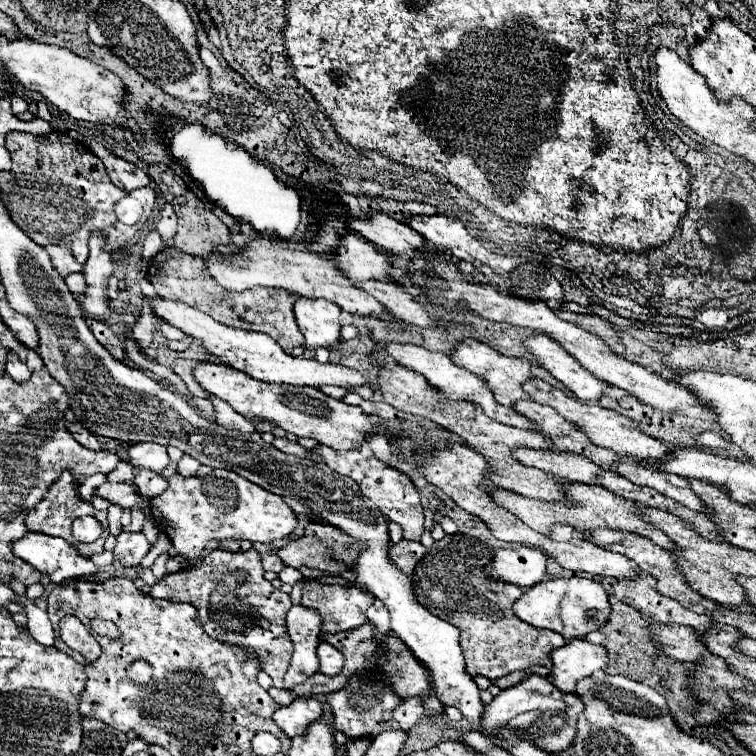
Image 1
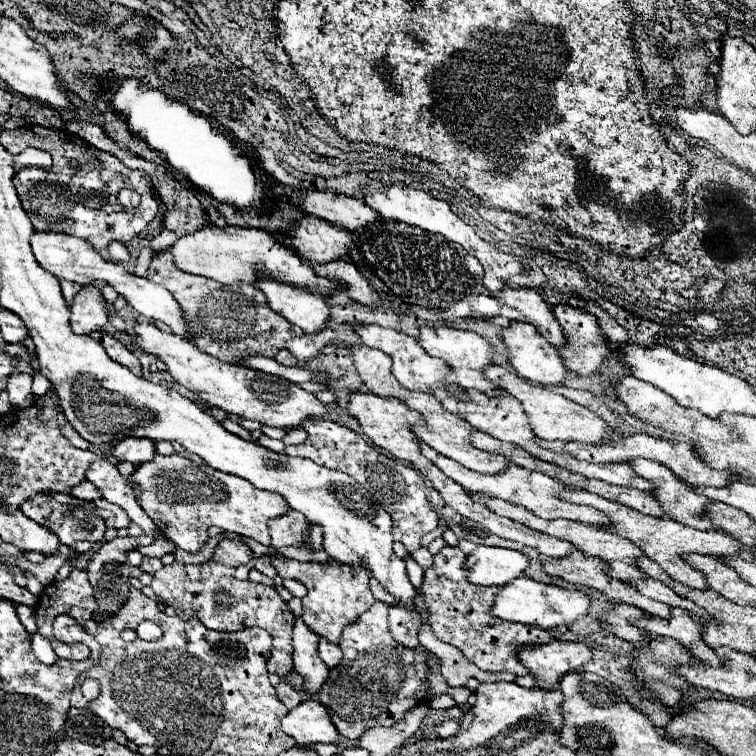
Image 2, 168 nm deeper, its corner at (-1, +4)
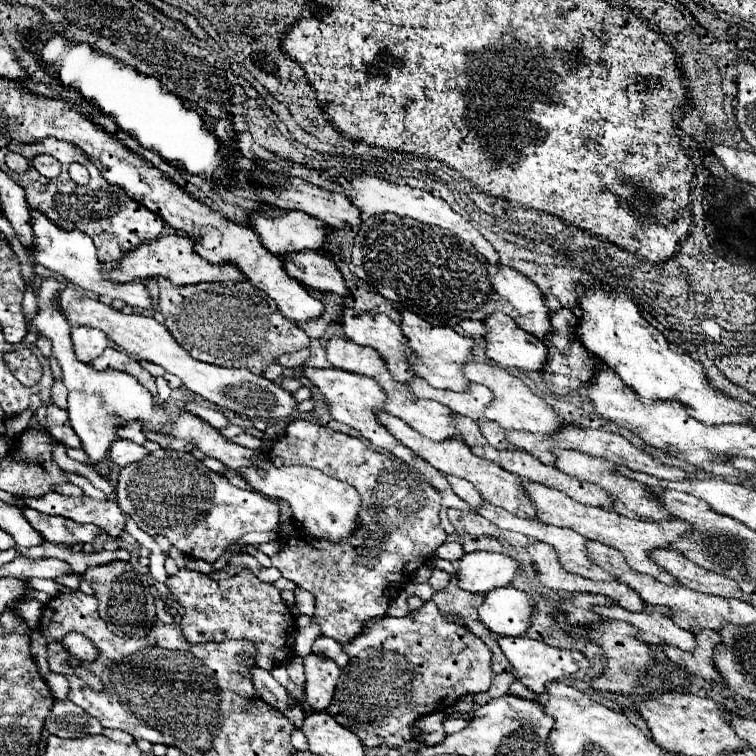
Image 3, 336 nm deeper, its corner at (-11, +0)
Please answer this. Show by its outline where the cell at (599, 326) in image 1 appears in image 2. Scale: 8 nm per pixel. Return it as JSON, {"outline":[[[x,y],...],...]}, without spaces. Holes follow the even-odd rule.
{"outline":[[[557,304],[557,306],[553,308],[553,314],[555,314],[555,318],[559,320],[559,324],[563,326],[565,336],[567,336],[567,346],[565,346],[565,348],[559,348],[565,366],[567,366],[571,372],[579,374],[579,376],[587,376],[587,374],[595,372],[595,370],[603,364],[603,360],[607,360],[607,358],[611,356],[609,340],[607,340],[605,332],[601,330],[597,318],[591,316],[591,314],[585,312],[585,310],[573,308],[573,306],[569,306],[569,304]]]}

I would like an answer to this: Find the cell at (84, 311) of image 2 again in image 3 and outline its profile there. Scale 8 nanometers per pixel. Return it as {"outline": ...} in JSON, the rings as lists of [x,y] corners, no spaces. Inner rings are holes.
{"outline":[[[83,326],[71,328],[71,340],[73,340],[77,360],[85,364],[91,364],[99,356],[99,352],[103,352],[109,346],[109,340],[103,332],[95,328],[83,328]]]}

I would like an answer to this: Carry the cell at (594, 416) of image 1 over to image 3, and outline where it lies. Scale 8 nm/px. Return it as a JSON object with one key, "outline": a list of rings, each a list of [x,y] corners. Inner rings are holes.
{"outline":[[[473,360],[463,366],[463,374],[469,382],[477,382],[477,384],[491,388],[493,400],[483,414],[487,420],[497,422],[505,430],[527,430],[527,432],[547,434],[547,432],[555,432],[555,428],[559,428],[563,424],[559,420],[559,416],[555,414],[555,410],[551,406],[547,406],[543,398],[535,396],[519,378],[515,378],[507,370],[503,370],[491,362],[475,362]]]}

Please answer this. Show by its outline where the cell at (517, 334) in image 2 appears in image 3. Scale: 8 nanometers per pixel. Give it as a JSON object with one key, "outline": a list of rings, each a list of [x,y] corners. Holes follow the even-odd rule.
{"outline":[[[503,312],[489,314],[483,324],[487,326],[485,338],[485,356],[505,368],[517,368],[523,372],[539,372],[543,360],[547,360],[547,348],[543,342],[529,332],[523,332],[509,316]]]}

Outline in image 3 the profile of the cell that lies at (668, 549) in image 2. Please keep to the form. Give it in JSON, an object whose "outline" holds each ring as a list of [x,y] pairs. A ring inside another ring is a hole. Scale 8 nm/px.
{"outline":[[[523,482],[523,490],[531,498],[539,522],[551,524],[551,526],[571,528],[571,530],[583,534],[587,540],[597,540],[609,548],[619,550],[625,556],[627,566],[633,568],[635,572],[649,574],[665,584],[677,584],[677,580],[671,580],[671,576],[667,576],[667,572],[659,572],[659,568],[655,568],[655,564],[651,564],[647,560],[647,552],[649,552],[649,548],[669,548],[671,540],[679,538],[683,532],[689,532],[689,528],[683,524],[683,520],[647,522],[647,520],[631,520],[631,518],[615,516],[613,512],[607,512],[605,508],[583,506],[583,504],[571,500],[569,496],[563,496],[563,492],[543,488],[543,484],[535,484],[535,482]]]}

